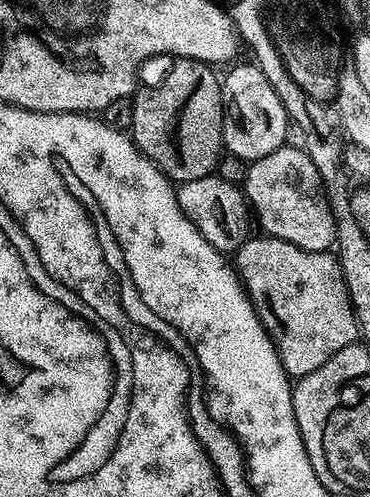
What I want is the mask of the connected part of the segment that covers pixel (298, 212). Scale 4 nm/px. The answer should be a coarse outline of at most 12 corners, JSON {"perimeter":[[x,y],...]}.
{"perimeter":[[304,149],[249,162],[244,192],[265,236],[321,253],[335,223]]}

